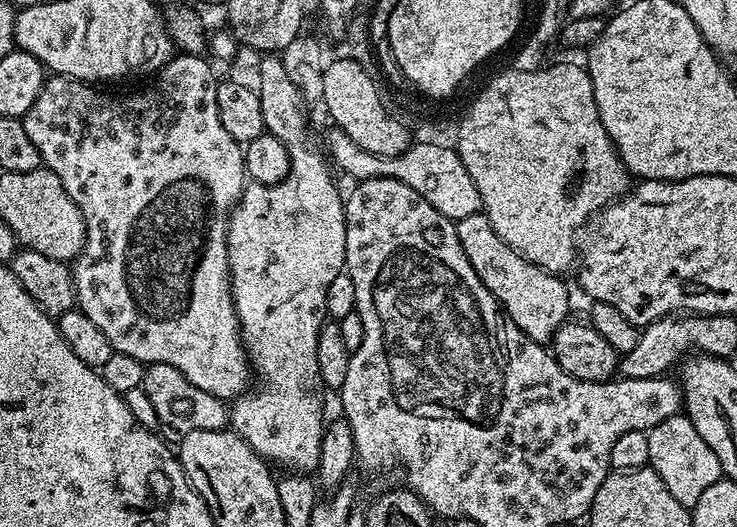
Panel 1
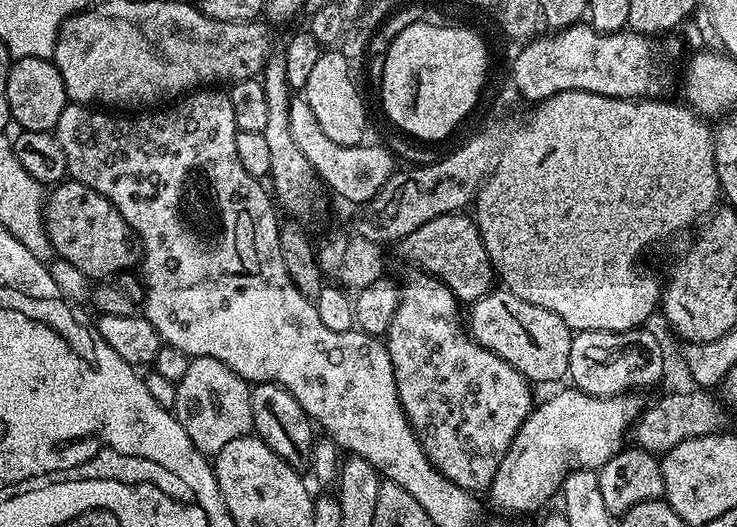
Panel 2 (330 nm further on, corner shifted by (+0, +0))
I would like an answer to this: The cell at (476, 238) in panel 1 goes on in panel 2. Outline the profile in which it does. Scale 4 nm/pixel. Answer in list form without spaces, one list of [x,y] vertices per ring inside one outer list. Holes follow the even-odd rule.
[[[463,211],[447,212],[438,218],[430,218],[426,226],[418,226],[407,238],[399,241],[398,249],[419,271],[435,276],[455,294],[457,300],[471,306],[493,291],[494,273],[490,254],[486,254],[486,246],[480,237],[475,219]]]

